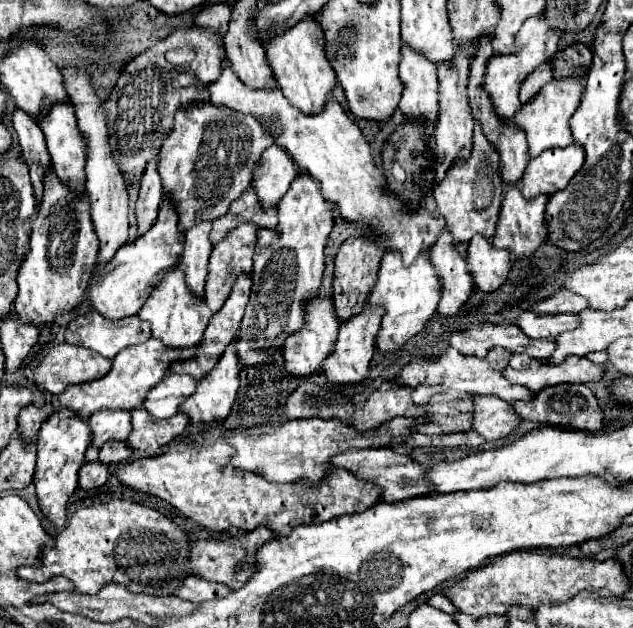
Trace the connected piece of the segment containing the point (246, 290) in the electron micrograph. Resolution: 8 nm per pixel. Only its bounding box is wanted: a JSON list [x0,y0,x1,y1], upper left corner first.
[172,273,252,379]

